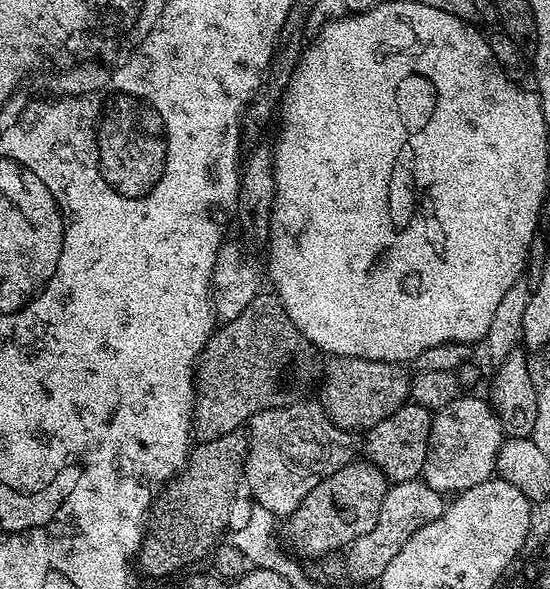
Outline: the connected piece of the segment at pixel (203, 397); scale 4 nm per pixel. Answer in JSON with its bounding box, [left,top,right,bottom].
[194,293,322,440]

